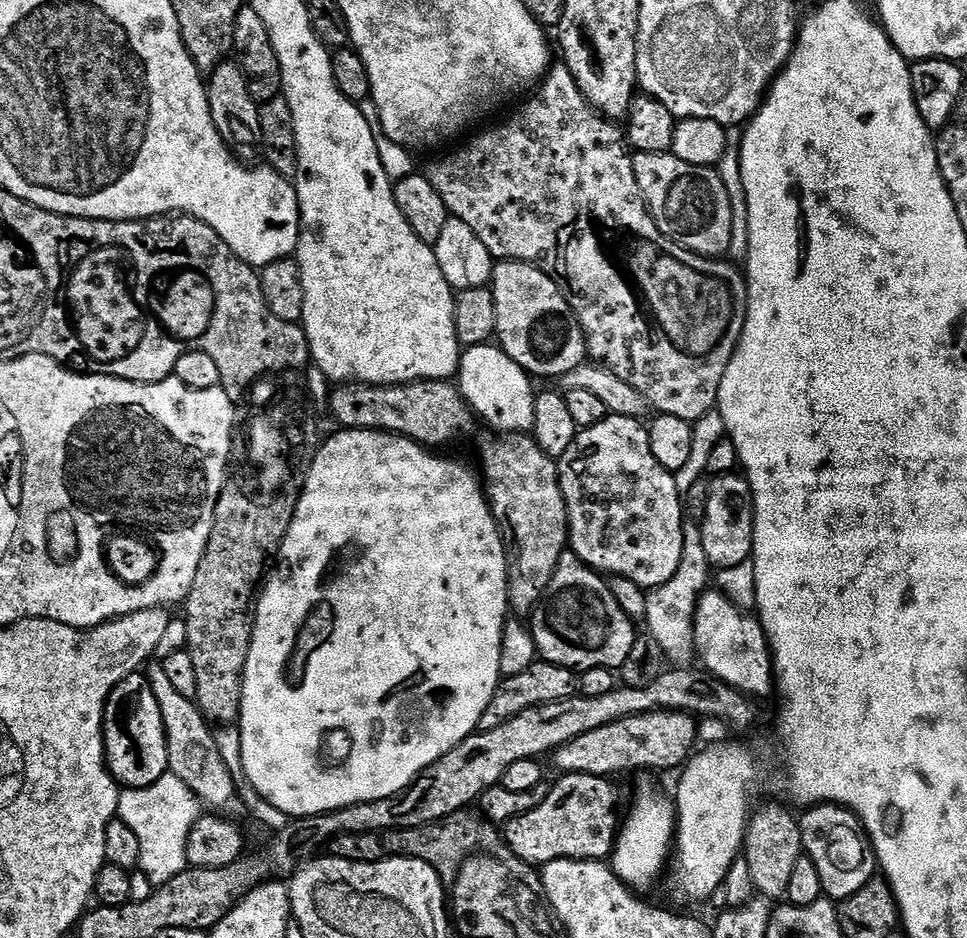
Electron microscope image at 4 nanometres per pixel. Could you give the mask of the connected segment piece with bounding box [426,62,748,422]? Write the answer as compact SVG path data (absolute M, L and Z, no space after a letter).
M556 62L549 67L548 75L535 89L532 101L521 112L516 112L505 124L476 136L469 142L468 148L432 164L426 169L426 175L434 190L448 207L449 217L466 222L478 238L482 238L482 246L490 250L497 261L507 259L524 261L539 265L540 269L551 276L564 294L567 294L569 306L576 316L577 322L584 332L587 344L587 355L597 365L603 366L614 373L624 383L641 393L649 405L657 409L657 413L673 416L687 422L695 422L713 411L720 399L720 383L726 374L729 362L736 353L736 345L744 332L744 321L748 314L748 286L746 276L735 263L724 258L709 258L699 256L696 252L688 252L673 240L667 240L658 230L648 212L638 186L638 178L634 178L634 166L630 155L630 145L619 123L600 115L584 96L584 91L578 86L574 74L562 62Z

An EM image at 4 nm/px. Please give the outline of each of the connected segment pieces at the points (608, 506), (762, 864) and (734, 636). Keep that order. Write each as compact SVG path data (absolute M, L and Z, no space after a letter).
M607 415L602 422L598 422L594 426L577 431L576 440L570 446L570 450L566 450L566 454L562 454L558 461L559 484L561 494L564 495L565 510L568 512L568 537L570 541L571 551L587 564L589 568L601 573L607 574L609 577L624 577L630 582L636 583L643 590L655 590L669 582L675 572L678 570L679 562L682 560L684 529L686 520L684 520L684 504L682 495L676 485L677 477L673 473L668 472L659 464L657 458L651 453L650 442L648 441L648 429L637 417Z
M768 804L765 808L758 808L751 813L748 821L748 830L744 834L742 856L746 861L748 877L753 889L764 898L783 897L787 893L788 883L794 872L794 864L802 854L800 825L797 817L795 815L792 817L787 812L787 810L789 811L787 807L784 809L779 808L776 804Z
M705 591L695 613L695 651L700 651L704 664L719 683L744 694L760 696L774 684L774 657L768 647L764 628L755 615L745 614L719 591Z

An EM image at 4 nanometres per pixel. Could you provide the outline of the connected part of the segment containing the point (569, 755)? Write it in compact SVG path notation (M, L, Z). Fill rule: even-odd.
M681 711L643 712L575 738L557 748L552 759L561 773L582 772L605 778L614 776L616 772L640 768L678 770L691 759L697 747L699 727L693 715Z

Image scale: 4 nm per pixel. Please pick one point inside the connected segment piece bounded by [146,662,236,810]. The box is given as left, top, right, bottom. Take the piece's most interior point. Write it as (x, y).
(193, 756)

